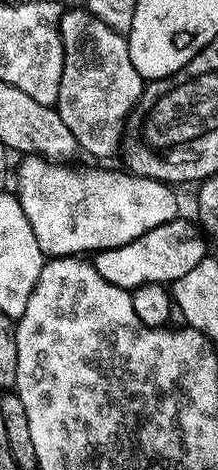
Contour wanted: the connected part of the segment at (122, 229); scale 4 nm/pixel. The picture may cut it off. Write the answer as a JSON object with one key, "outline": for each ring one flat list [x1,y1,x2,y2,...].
{"outline":[[29,154,27,156,21,157,20,171,16,174,16,195,22,204,24,213,26,214,27,220,30,221,30,226,34,231,34,236,38,242,38,246,42,248,44,254,47,257,73,257,99,252,101,250,118,248,122,245,126,245,149,230,160,226,166,221,172,221,178,216,177,204,176,204,176,194,175,190,169,183,161,182,159,186,156,183,160,181,159,178,147,178,146,181,140,182,140,186,136,186,136,179,140,176,131,172,125,172,123,169,120,170,75,170,72,164,61,164,56,160,49,160,47,158,40,157,39,154]]}

